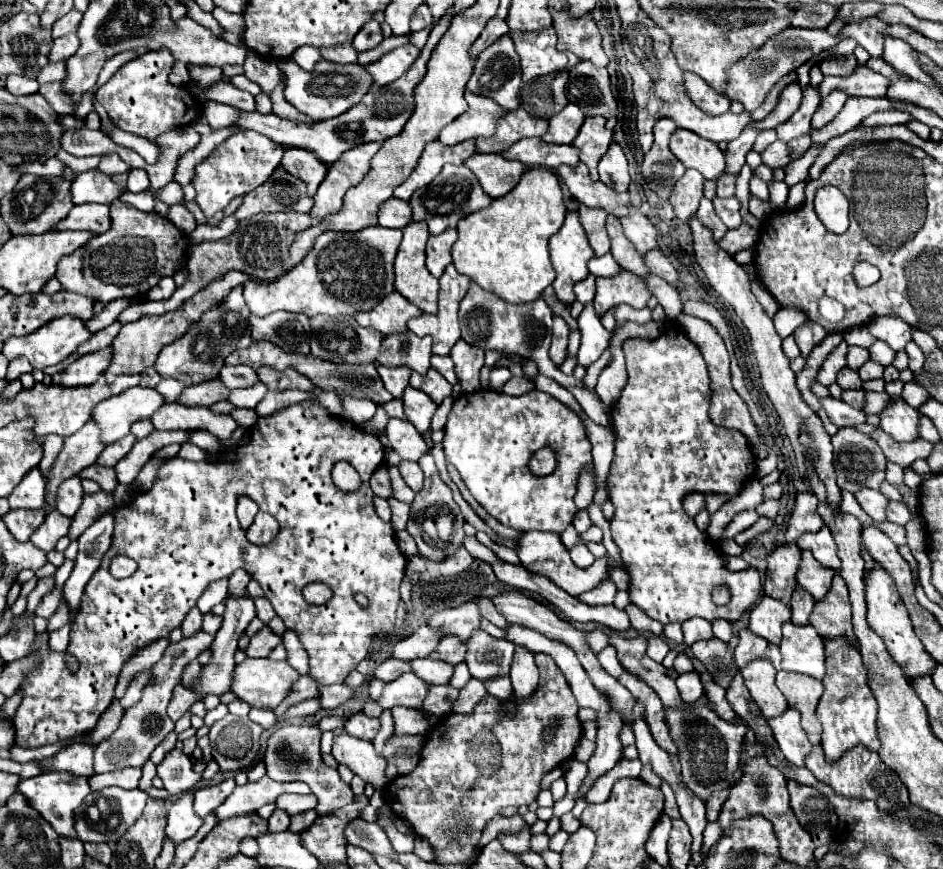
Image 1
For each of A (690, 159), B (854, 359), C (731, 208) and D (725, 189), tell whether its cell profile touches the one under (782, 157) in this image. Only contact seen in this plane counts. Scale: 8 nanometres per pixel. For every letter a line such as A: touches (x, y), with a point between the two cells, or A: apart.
A: apart
B: apart
C: apart
D: apart

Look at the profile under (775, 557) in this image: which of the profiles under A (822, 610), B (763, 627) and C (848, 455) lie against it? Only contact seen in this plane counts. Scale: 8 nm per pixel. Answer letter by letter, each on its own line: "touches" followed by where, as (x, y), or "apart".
A: apart
B: touches (775, 598)
C: apart

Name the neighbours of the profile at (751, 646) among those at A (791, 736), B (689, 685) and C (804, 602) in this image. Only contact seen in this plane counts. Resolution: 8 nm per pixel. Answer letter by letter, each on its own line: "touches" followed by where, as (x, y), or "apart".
A: apart
B: apart
C: apart

